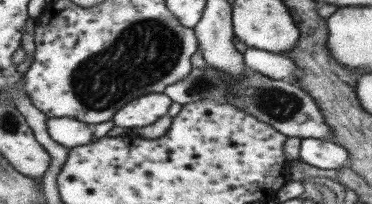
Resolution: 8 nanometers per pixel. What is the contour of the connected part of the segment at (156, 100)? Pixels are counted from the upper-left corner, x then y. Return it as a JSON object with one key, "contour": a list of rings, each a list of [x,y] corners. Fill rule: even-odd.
{"contour":[[[150,93],[124,105],[114,118],[114,126],[137,128],[152,125],[168,114],[173,102],[164,93]]]}

